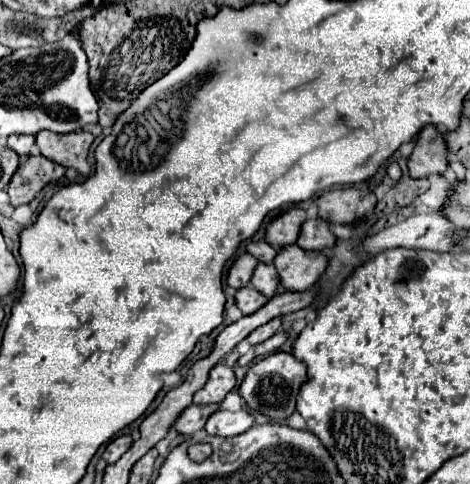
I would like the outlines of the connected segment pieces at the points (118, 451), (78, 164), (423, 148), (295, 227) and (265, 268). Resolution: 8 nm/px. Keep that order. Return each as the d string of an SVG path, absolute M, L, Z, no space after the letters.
M120 435L120 437L116 437L116 439L112 439L108 443L108 447L106 447L106 451L104 451L102 457L108 463L116 463L130 449L130 445L132 445L132 437L130 435Z
M40 131L36 135L36 145L44 157L50 161L74 167L84 177L90 175L90 163L88 163L88 149L94 141L94 135L88 131L74 131L68 135L58 135L52 131Z
M426 125L418 137L412 155L408 157L408 173L410 177L428 177L432 173L444 173L448 167L446 161L448 147L442 135L436 131L434 125Z
M292 207L280 217L276 217L268 227L266 227L266 243L274 245L276 249L292 245L298 239L300 227L306 221L306 211L300 207Z
M258 263L256 269L254 269L254 275L250 279L252 287L260 293L264 293L266 297L274 295L276 287L278 287L278 273L274 269L274 265L266 265L266 263Z

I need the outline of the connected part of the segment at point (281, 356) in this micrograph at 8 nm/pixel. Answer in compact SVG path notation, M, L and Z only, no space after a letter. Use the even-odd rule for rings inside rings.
M276 351L268 357L264 357L262 361L254 363L248 373L246 379L240 385L240 395L244 397L244 401L248 403L248 407L252 411L266 411L274 421L282 421L286 417L290 417L296 409L296 393L300 389L300 385L306 381L306 365L302 361L298 361L292 353L284 353L284 351Z

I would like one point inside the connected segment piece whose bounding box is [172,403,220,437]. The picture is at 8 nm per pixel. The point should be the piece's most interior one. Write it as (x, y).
(194, 418)

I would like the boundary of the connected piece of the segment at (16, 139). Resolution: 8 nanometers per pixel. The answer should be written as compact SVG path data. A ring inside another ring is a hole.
M10 135L8 137L8 147L14 149L20 157L30 155L34 145L34 135Z

